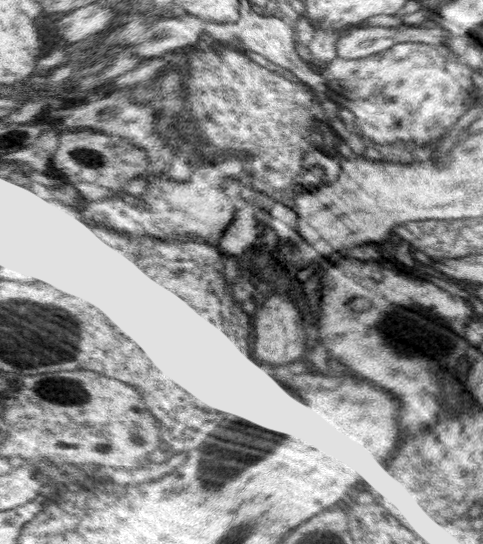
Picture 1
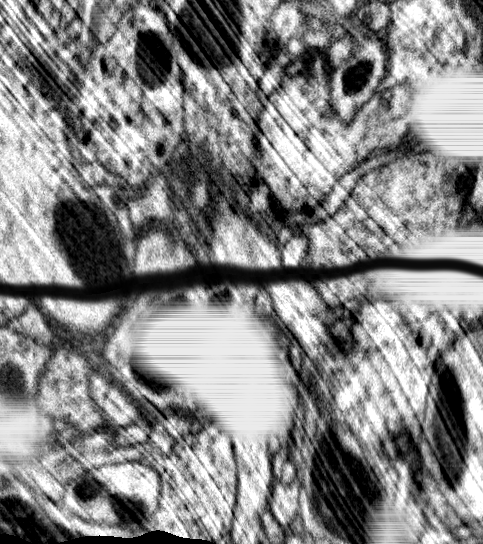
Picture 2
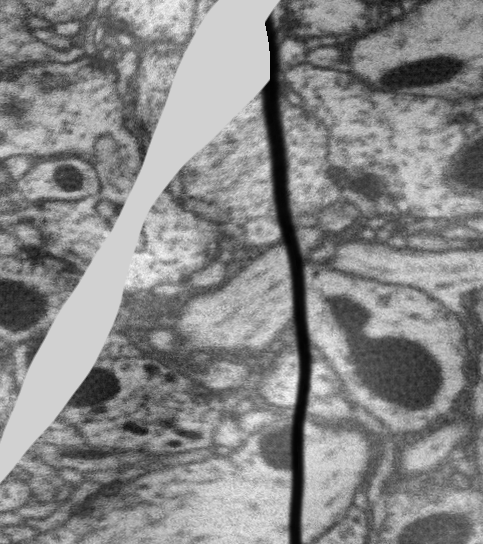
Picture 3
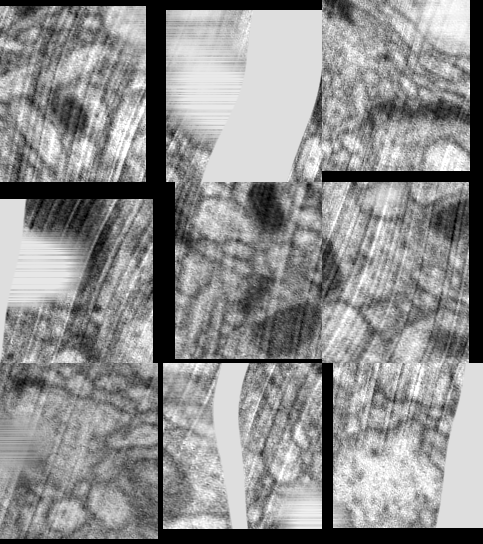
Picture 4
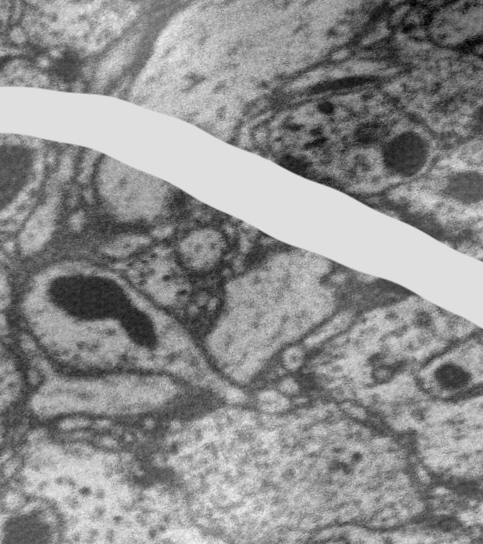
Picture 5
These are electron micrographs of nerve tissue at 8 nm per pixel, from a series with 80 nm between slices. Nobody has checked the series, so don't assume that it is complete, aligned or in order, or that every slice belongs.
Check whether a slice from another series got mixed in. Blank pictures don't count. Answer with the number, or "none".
4

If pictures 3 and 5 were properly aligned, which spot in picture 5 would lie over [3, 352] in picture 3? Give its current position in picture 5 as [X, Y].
[448, 138]

